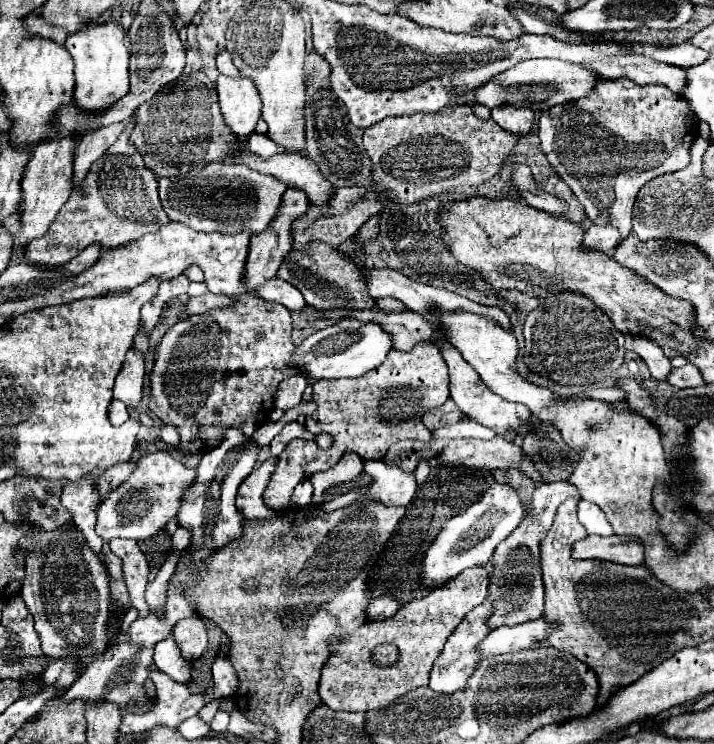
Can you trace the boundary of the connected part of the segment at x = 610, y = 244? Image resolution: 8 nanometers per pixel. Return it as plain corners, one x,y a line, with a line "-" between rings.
593,225
593,227
585,233
581,245
583,245
583,249
587,249
587,251
607,253
607,251
611,251
613,247
617,247
619,241
621,241
621,239
619,239
617,231
613,231
613,227
597,227
597,225

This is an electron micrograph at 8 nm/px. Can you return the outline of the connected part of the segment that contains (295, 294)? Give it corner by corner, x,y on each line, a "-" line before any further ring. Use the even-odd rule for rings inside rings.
271,279
269,283
261,285
257,291
263,299
269,301
277,301
281,305
285,305
289,311
301,311
307,303
303,299
303,295
289,283
285,283
283,279

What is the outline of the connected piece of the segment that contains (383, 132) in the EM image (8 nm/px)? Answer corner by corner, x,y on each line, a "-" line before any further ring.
445,107
437,113
385,117
367,127
363,135
377,183
389,187
399,203
415,203
437,191
489,181
497,175
505,157
511,155
517,141
517,135
503,131
493,119
479,121
471,107

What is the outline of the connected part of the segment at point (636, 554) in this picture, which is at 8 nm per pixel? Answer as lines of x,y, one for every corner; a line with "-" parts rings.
587,535
573,543
571,553
573,559
599,559
621,565
641,565
643,559
641,543
637,543
637,539
617,539
617,535

